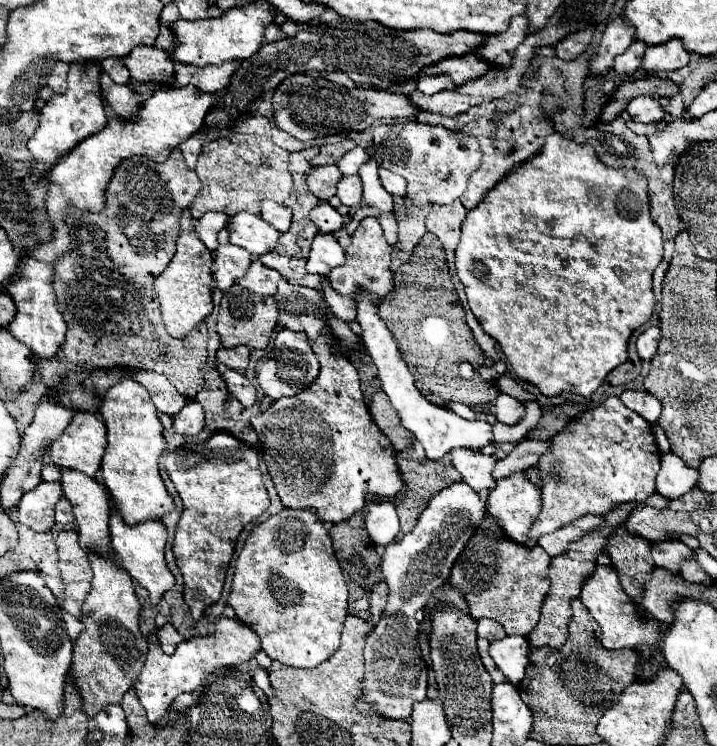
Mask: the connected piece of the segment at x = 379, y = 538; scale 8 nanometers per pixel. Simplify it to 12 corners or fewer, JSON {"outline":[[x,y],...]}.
{"outline":[[390,501],[368,507],[366,531],[374,543],[394,541],[400,529]]}

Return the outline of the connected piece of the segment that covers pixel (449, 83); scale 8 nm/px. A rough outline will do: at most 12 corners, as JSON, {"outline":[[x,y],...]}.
{"outline":[[448,75],[420,77],[418,89],[426,95],[456,87]]}

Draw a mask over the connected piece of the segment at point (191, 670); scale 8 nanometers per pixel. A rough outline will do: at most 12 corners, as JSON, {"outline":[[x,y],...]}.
{"outline":[[218,619],[214,635],[182,641],[172,655],[150,635],[134,689],[158,723],[180,693],[220,667],[250,661],[260,637]]}

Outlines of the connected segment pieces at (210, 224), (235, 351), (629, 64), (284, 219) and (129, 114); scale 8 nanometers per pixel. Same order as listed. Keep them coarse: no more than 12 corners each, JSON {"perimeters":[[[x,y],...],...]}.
{"perimeters":[[[206,213],[196,221],[196,235],[214,251],[216,235],[228,223],[226,213]],[[220,347],[218,363],[224,367],[244,371],[248,347]],[[634,41],[614,61],[618,75],[632,75],[644,59],[644,43]],[[274,201],[260,203],[260,217],[280,233],[290,229],[292,211]],[[102,73],[102,99],[122,119],[132,119],[140,103],[130,85],[116,85]]]}

